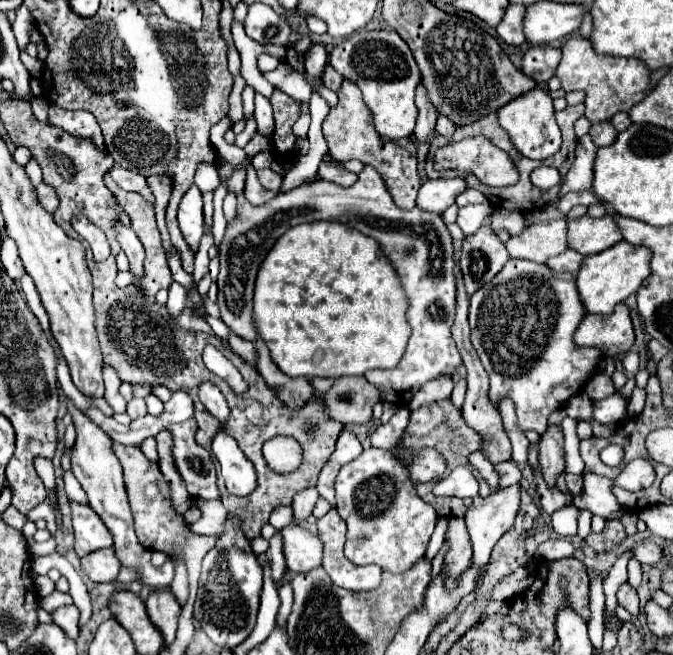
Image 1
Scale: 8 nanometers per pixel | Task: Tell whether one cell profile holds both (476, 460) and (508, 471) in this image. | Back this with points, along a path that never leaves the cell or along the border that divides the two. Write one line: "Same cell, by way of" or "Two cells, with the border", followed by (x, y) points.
Two cells, with the border (494, 465), (494, 468), (496, 469), (496, 472), (498, 472), (499, 476), (499, 484), (495, 491)

